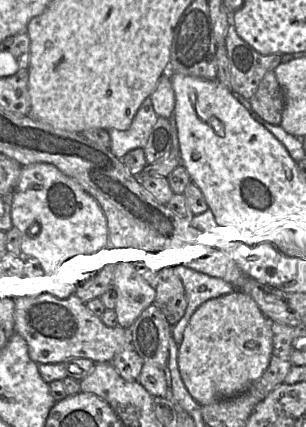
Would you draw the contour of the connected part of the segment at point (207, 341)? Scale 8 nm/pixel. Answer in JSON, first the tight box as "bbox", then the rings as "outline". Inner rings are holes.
{"bbox":[178,290,273,406],"outline":[[[241,290],[203,302],[192,314],[178,349],[181,378],[201,406],[245,392],[267,369],[273,350],[272,320]]]}

